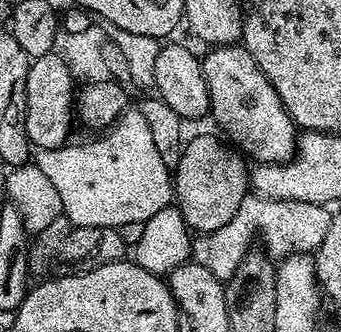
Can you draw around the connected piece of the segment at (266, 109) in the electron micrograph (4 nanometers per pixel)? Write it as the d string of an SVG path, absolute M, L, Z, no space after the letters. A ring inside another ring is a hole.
M214 45L207 51L210 52L201 56L202 72L210 94L210 115L218 122L218 127L223 132L218 131L243 156L255 155L259 164L286 163L292 159L298 146L299 132L295 128L292 117L284 109L276 89L272 89L268 77L264 77L264 73L258 68L251 55L246 52L245 47L241 45Z

